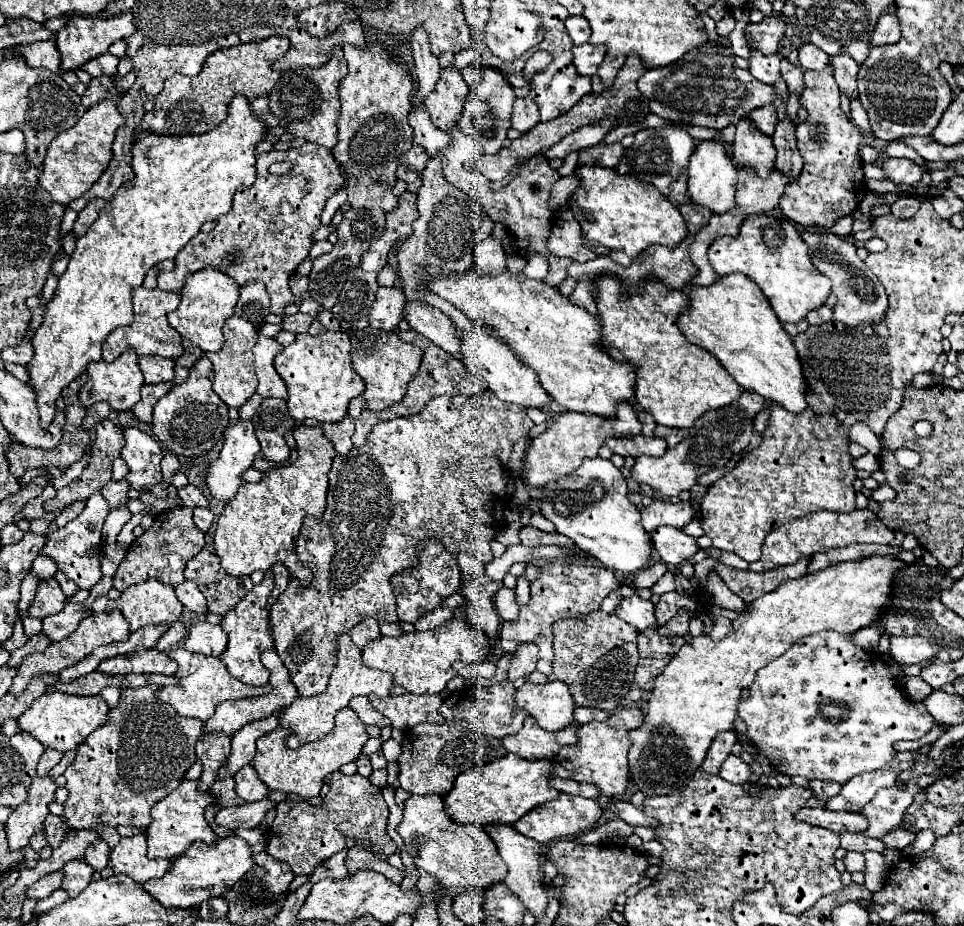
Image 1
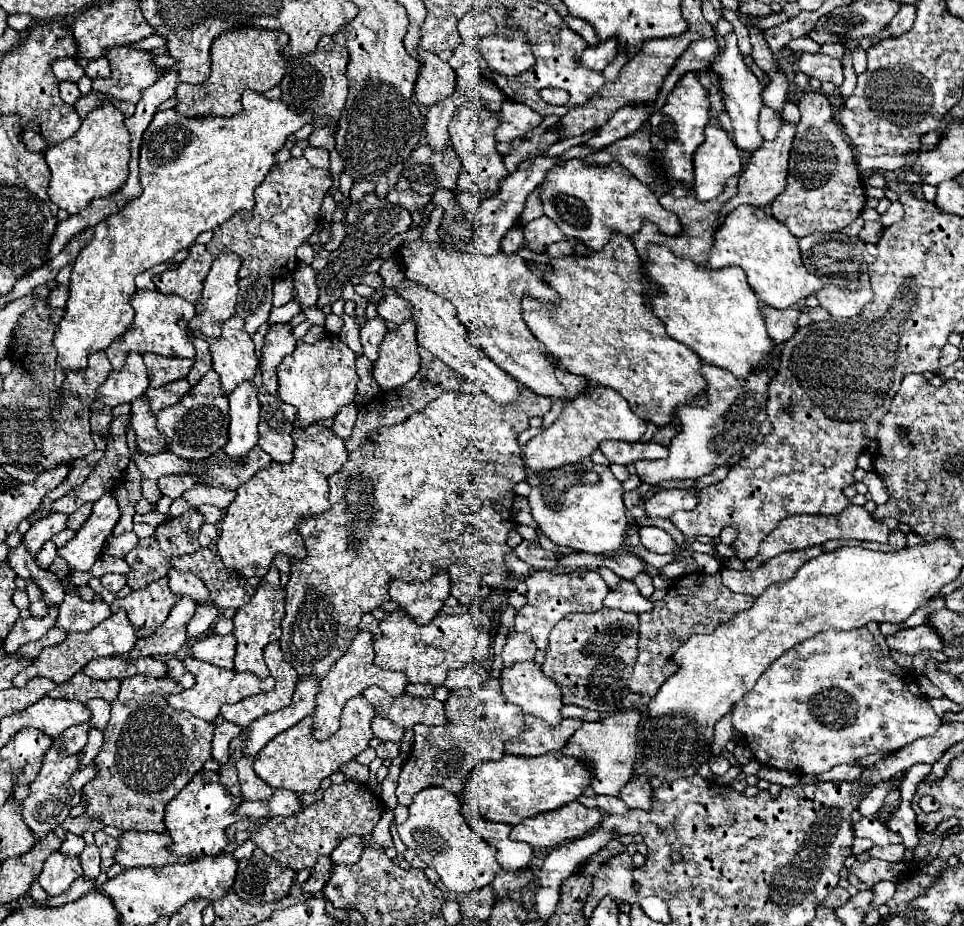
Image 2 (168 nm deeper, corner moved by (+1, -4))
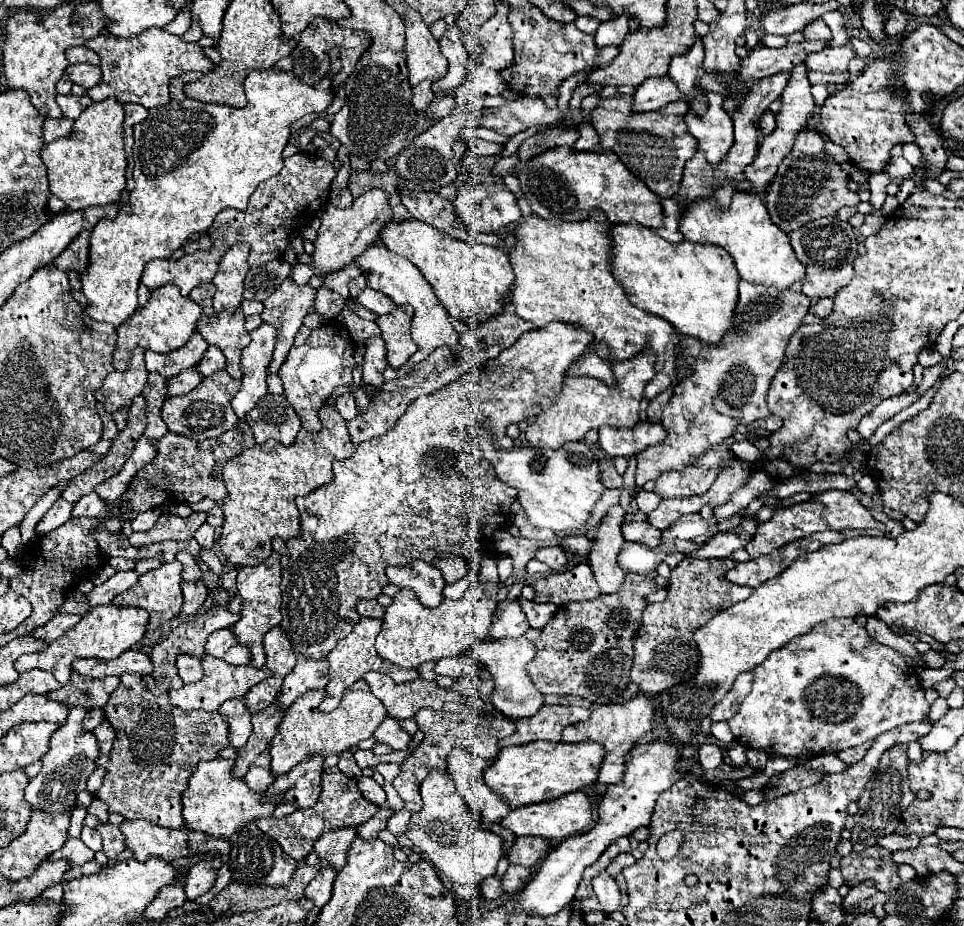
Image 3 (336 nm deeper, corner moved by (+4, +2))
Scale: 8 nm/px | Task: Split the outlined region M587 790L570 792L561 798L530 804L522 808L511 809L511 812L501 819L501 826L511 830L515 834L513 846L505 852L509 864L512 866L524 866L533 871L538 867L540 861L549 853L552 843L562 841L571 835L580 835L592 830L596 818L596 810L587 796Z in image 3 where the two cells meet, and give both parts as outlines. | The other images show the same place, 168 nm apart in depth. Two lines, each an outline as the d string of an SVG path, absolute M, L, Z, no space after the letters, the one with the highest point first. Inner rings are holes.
M587 790L570 792L570 794L565 794L561 798L555 798L555 800L511 809L511 812L501 819L500 825L511 830L515 837L545 838L552 843L562 841L571 835L580 835L592 830L596 818L594 804L593 810L591 810L591 800L589 800L587 793Z
M515 837L513 846L505 852L509 864L512 866L524 866L533 871L540 861L546 857L552 846L550 840L538 837Z

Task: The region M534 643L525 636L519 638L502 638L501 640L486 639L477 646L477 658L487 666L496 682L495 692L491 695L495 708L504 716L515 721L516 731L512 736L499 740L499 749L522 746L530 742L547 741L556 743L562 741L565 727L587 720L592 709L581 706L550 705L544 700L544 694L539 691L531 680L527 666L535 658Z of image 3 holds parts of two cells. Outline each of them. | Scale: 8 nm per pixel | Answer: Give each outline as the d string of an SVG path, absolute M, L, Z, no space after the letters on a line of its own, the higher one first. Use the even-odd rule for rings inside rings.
M525 636L501 640L486 639L477 646L477 658L487 666L496 682L495 692L491 695L492 703L504 716L514 721L537 714L546 703L544 694L531 680L527 669L529 661L535 658L535 653L534 643Z
M545 703L537 714L515 721L516 731L512 736L499 740L499 749L522 746L530 742L562 741L565 727L587 720L592 709L581 706L550 705Z

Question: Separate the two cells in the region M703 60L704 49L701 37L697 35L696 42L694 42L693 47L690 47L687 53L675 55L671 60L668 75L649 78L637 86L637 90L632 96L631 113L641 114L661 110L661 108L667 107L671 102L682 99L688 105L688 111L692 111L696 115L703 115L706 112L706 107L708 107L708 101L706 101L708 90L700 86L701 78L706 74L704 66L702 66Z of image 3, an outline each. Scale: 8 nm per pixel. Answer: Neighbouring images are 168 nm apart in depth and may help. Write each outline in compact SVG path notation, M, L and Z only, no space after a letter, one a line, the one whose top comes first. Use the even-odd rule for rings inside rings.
M697 35L693 47L683 55L675 55L668 70L668 75L676 84L677 90L681 91L682 100L688 105L688 111L696 115L703 115L708 107L708 90L700 86L701 78L706 74L702 66L703 60L704 49L701 37Z
M669 75L644 80L636 89L632 96L633 114L661 110L671 102L682 99L681 91L677 90Z

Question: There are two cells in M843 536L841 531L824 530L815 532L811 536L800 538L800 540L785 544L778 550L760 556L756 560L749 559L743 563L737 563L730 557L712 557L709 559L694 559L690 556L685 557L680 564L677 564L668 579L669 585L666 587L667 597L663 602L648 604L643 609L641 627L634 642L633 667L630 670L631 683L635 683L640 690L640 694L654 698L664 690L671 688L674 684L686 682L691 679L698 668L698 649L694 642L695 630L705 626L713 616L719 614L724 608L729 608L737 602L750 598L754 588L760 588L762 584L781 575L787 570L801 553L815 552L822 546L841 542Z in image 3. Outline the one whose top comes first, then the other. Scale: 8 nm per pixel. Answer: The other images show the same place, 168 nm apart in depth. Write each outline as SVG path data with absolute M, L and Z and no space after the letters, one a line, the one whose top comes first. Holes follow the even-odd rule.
M841 531L815 532L811 536L785 544L778 550L760 556L756 560L749 559L749 561L736 564L732 570L728 570L725 578L739 586L751 589L760 588L762 584L787 570L790 564L800 557L801 553L815 552L815 550L820 550L822 546L839 543L842 540L844 539Z
M685 557L680 564L677 564L668 579L666 587L667 597L663 602L648 604L643 609L641 627L634 642L633 667L630 670L631 683L635 683L640 694L654 698L664 690L671 688L674 684L686 682L691 679L698 668L698 649L694 642L695 630L705 626L713 616L719 614L724 608L729 608L737 602L750 598L753 589L739 586L727 581L725 574L738 564L730 557L712 557L709 559L694 559Z

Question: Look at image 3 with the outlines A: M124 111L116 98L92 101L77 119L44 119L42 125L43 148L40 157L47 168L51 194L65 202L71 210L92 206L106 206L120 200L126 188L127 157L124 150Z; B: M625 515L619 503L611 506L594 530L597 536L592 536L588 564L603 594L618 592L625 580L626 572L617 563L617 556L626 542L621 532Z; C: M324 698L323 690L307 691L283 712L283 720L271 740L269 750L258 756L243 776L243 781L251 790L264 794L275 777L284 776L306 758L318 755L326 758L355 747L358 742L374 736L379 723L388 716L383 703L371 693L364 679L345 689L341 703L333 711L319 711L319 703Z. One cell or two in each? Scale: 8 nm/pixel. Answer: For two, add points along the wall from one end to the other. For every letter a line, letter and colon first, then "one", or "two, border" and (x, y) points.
A: two, border (74, 121), (67, 133), (44, 144)
B: one
C: two, border (269, 750), (271, 758), (269, 770), (276, 776)

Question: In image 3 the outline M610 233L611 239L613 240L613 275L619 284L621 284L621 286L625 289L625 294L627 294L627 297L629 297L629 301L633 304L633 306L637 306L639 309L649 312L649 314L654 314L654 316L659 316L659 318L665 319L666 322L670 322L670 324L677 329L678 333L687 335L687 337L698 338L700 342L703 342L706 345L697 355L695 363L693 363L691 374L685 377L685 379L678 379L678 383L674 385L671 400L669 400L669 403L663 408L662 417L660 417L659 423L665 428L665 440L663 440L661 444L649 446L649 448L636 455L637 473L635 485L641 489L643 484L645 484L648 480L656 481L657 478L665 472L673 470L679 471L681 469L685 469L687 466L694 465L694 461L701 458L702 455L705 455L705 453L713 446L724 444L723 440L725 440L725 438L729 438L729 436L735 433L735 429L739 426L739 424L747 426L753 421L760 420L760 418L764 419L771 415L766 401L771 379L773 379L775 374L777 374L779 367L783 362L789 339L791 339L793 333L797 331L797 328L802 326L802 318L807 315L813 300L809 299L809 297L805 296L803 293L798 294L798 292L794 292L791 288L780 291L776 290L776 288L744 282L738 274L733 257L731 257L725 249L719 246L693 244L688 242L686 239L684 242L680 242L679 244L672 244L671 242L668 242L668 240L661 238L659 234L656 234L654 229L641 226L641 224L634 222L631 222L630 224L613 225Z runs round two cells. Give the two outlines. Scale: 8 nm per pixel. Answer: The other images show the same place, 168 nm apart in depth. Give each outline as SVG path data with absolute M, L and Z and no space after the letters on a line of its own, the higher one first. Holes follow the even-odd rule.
M631 222L616 224L610 230L613 240L613 275L625 289L633 306L663 318L687 337L698 338L709 346L718 346L731 331L739 295L739 276L733 257L719 246L693 244L686 239L672 244L654 229Z
M744 280L739 281L737 313L731 331L718 346L704 346L693 363L691 374L685 379L678 379L678 383L674 385L671 400L663 408L662 417L659 419L659 423L666 431L665 440L661 444L649 446L636 455L636 487L641 489L648 480L656 481L665 472L679 471L694 465L694 461L705 455L713 446L724 444L723 440L735 433L739 424L747 426L753 421L771 415L766 401L771 379L777 374L789 339L797 328L802 326L802 318L807 315L812 301L805 294L798 294L791 288L780 291L776 288L744 282Z

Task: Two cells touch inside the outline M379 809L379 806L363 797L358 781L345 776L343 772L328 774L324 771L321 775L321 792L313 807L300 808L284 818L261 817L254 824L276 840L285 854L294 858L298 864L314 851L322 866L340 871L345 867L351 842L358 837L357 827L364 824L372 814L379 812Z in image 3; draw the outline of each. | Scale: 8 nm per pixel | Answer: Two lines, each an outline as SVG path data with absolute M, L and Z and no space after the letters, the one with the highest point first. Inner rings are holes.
M343 772L321 775L321 792L316 804L309 808L300 808L284 818L261 817L254 821L257 829L261 829L273 840L276 840L285 854L294 858L298 864L314 851L315 841L324 832L338 828L358 827L364 824L372 814L379 812L380 807L363 797L358 787L358 781L345 776Z
M356 826L330 830L315 841L314 852L317 853L322 866L328 866L335 871L345 867L349 846L358 837L356 830Z

